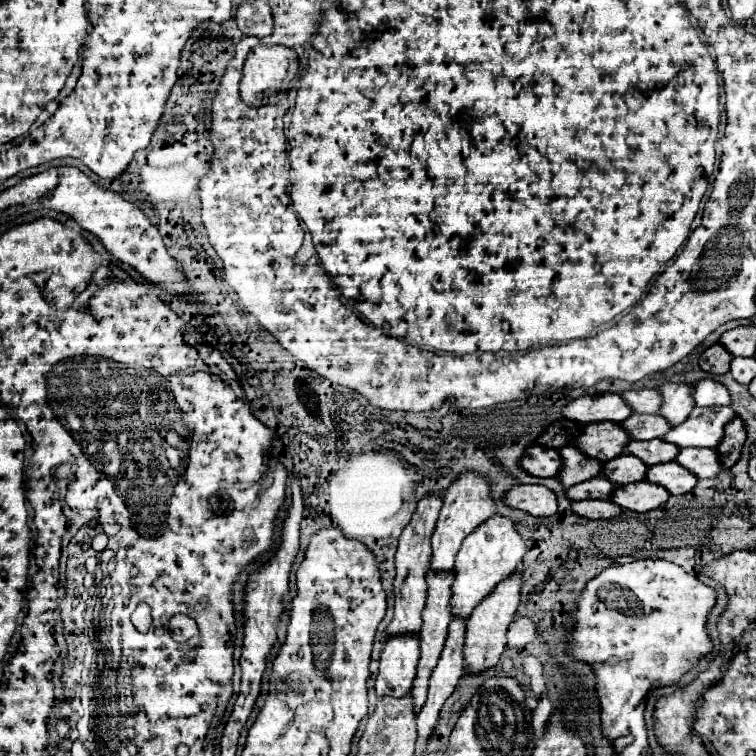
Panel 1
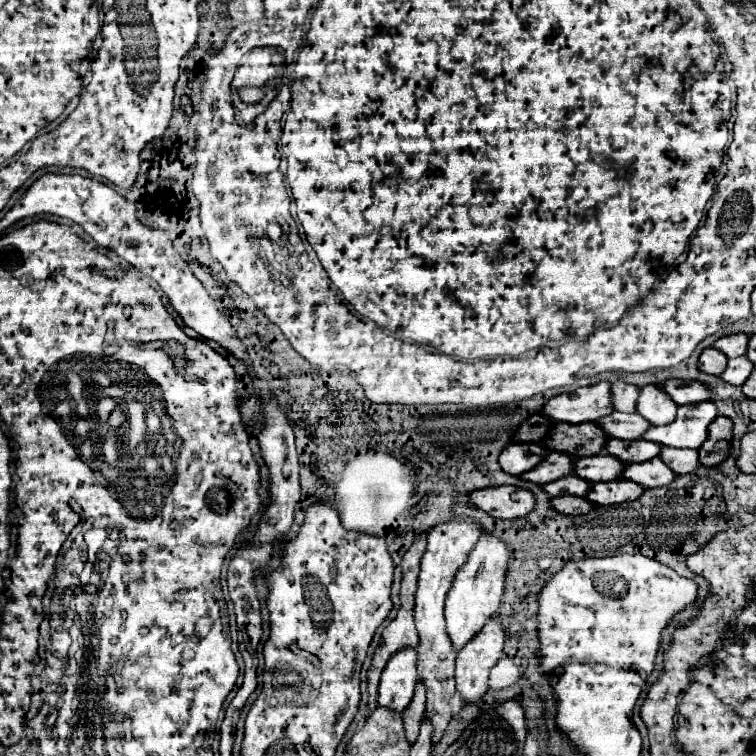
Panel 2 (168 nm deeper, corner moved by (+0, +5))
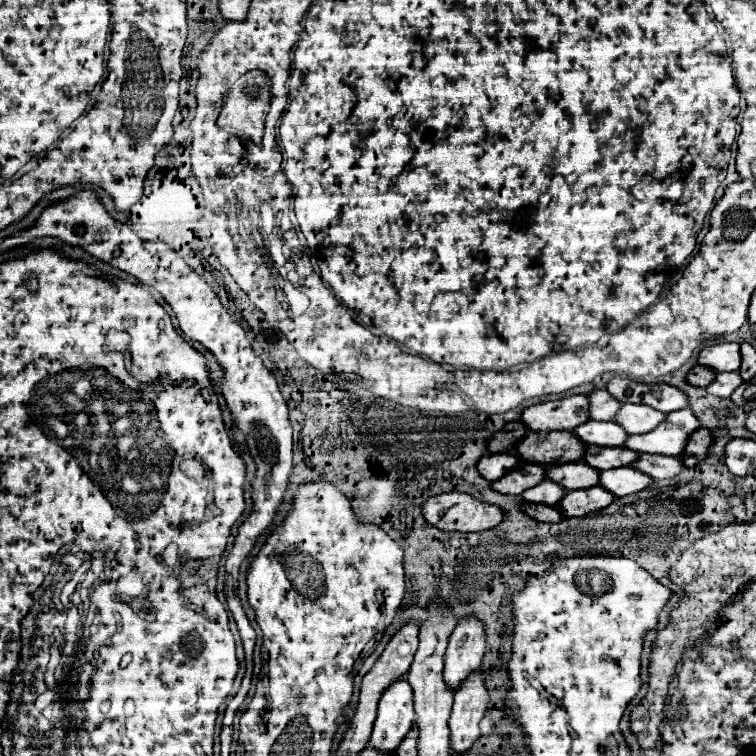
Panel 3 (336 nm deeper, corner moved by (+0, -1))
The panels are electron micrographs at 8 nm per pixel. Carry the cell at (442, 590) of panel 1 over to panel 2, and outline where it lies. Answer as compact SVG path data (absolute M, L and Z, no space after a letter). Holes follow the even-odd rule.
M418 683L416 685L416 693L412 697L412 703L408 705L408 709L404 711L402 715L402 721L404 721L404 731L406 731L406 739L410 745L414 745L416 737L418 737L418 729L420 729L420 723L424 719L424 703L426 703L426 691L424 691L424 685Z

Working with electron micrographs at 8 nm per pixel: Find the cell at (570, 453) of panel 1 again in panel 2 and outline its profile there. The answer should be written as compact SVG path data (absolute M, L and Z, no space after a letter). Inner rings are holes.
M552 451L532 471L526 471L524 475L520 475L520 479L532 481L536 485L544 485L568 473L572 473L572 457L560 451Z

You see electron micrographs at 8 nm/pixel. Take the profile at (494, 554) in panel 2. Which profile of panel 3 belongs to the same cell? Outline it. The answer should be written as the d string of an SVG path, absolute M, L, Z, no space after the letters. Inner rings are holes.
M462 617L448 639L446 649L446 665L444 679L454 689L468 677L468 673L476 671L482 663L486 649L486 629L484 623L474 617Z

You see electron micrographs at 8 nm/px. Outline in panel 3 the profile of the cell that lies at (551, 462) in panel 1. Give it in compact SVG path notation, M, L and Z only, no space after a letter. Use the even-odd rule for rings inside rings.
M486 453L480 459L480 473L484 475L484 479L488 481L498 481L500 477L504 477L506 473L510 473L512 469L516 469L520 465L520 459L512 453L498 453L498 455L490 455Z

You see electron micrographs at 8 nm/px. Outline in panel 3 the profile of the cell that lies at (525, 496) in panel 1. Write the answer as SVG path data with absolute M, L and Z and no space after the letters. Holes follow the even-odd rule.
M442 493L426 501L422 507L428 523L444 531L484 531L494 529L504 521L504 511L498 505L478 501L468 493Z

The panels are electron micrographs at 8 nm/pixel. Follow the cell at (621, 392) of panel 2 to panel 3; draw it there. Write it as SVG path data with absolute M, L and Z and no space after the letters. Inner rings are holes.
M596 389L590 395L590 419L596 421L614 421L622 403L612 397L606 389Z

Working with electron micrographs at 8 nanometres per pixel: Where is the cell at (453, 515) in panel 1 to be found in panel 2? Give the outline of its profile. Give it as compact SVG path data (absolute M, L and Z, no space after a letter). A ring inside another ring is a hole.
M456 519L456 521L442 523L428 533L428 547L422 557L414 619L416 619L416 629L420 635L420 643L416 647L416 651L418 651L418 679L426 687L426 719L432 723L432 749L442 739L442 735L452 719L450 697L454 695L456 651L452 649L452 643L446 635L444 601L452 587L452 579L456 577L456 571L464 565L464 559L468 559L468 551L472 551L472 545L476 545L478 537L480 537L480 527L474 519Z

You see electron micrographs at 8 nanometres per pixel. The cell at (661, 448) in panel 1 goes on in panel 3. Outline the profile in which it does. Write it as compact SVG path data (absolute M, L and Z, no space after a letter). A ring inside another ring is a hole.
M588 445L586 447L586 457L584 461L592 465L594 469L606 471L606 469L616 469L624 465L632 465L638 461L640 453L628 449L628 447L600 447L600 445Z

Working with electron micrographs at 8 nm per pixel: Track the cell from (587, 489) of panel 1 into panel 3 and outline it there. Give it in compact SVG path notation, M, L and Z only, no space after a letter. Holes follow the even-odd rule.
M544 479L540 485L528 489L522 493L524 501L528 503L544 503L544 505L558 505L558 501L562 501L564 497L564 489L560 489L560 485L554 485L554 481Z

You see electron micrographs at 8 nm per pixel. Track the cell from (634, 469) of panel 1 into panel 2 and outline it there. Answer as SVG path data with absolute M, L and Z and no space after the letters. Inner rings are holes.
M600 453L600 455L576 459L574 467L572 467L574 475L578 475L580 479L584 479L588 483L614 481L614 479L620 477L622 469L624 469L624 463L618 461L616 457L608 455L608 453Z

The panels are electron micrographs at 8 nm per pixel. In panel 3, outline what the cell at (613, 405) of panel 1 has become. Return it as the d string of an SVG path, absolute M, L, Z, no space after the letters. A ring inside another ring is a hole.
M588 395L564 397L560 401L546 401L528 407L522 421L532 431L574 431L590 419Z

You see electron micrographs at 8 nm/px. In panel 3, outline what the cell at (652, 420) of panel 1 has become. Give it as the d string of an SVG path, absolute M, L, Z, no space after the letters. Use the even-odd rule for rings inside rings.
M586 421L580 429L574 431L586 445L602 445L602 447L622 447L628 439L628 433L618 423L606 421Z

